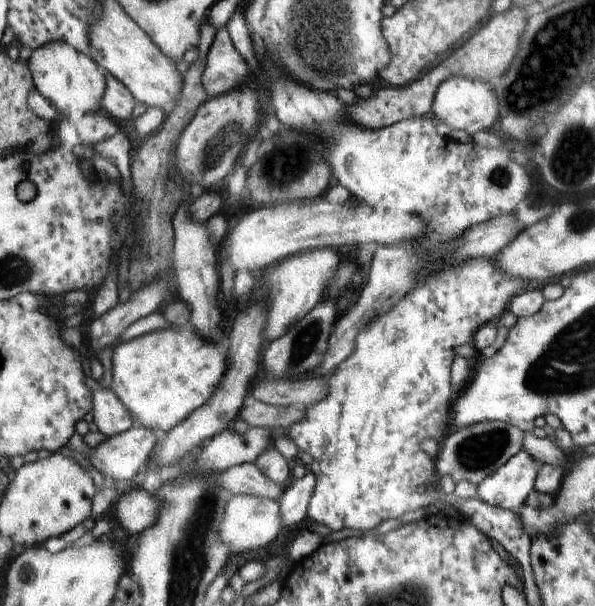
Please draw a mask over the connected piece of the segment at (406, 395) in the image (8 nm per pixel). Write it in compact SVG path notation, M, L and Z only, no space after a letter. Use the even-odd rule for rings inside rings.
M494 256L494 262L482 262L478 264L476 260L472 264L466 264L462 268L456 270L456 274L442 274L442 276L434 276L432 280L428 280L424 286L418 286L410 296L402 298L388 314L380 316L376 322L372 322L364 334L362 334L362 344L354 350L354 354L344 360L338 368L336 368L336 374L332 374L328 380L330 380L330 386L332 386L332 394L328 396L328 400L308 408L308 416L306 420L302 420L300 424L294 424L290 430L286 430L285 433L290 432L290 440L298 444L298 448L302 452L310 452L312 454L312 466L308 467L308 472L312 470L314 476L316 476L316 490L312 494L312 499L309 503L307 511L307 518L316 522L316 524L324 524L328 526L332 531L339 531L343 528L353 528L354 530L362 531L374 531L378 524L385 522L389 519L400 519L406 512L412 512L412 510L418 510L418 508L432 508L435 496L432 494L418 494L418 486L424 486L435 471L436 462L426 452L420 448L420 442L426 440L426 438L432 438L439 443L446 437L443 432L450 429L450 410L454 406L456 395L452 391L451 382L451 370L454 362L454 346L462 346L465 344L472 344L474 342L474 334L478 331L478 328L482 328L484 324L492 322L492 320L500 320L500 317L504 312L508 311L508 304L510 300L514 300L514 296L522 293L522 288L526 290L534 291L540 284L538 282L526 282L522 278L516 278L516 276L508 276L506 272L502 272L498 268L498 262L496 262L496 256Z

